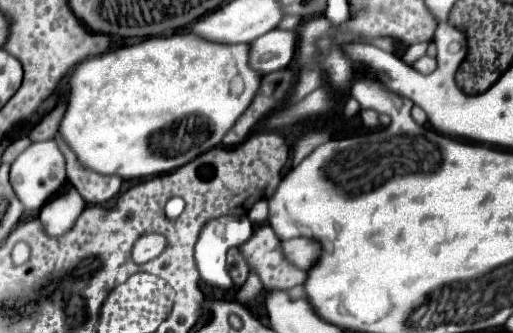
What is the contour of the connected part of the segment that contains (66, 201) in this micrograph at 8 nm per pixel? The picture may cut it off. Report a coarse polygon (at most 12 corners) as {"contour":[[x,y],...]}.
{"contour":[[74,187],[52,197],[38,219],[46,235],[74,227],[86,201]]}

